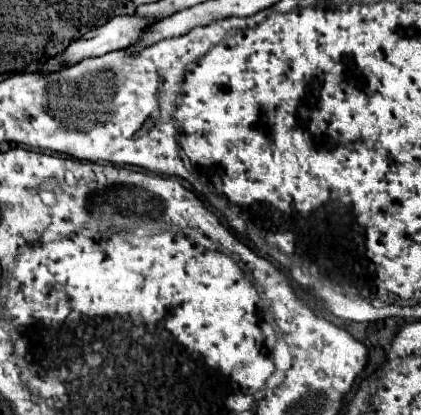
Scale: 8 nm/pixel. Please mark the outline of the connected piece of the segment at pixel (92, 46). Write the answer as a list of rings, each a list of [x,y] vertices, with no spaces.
[[[117,16],[109,20],[105,26],[93,28],[87,34],[83,34],[79,40],[71,42],[61,54],[53,56],[47,60],[41,68],[39,74],[51,74],[57,72],[65,66],[77,64],[79,60],[85,58],[97,58],[113,50],[123,50],[129,44],[133,44],[143,28],[153,24],[151,20],[143,20],[139,16]]]

